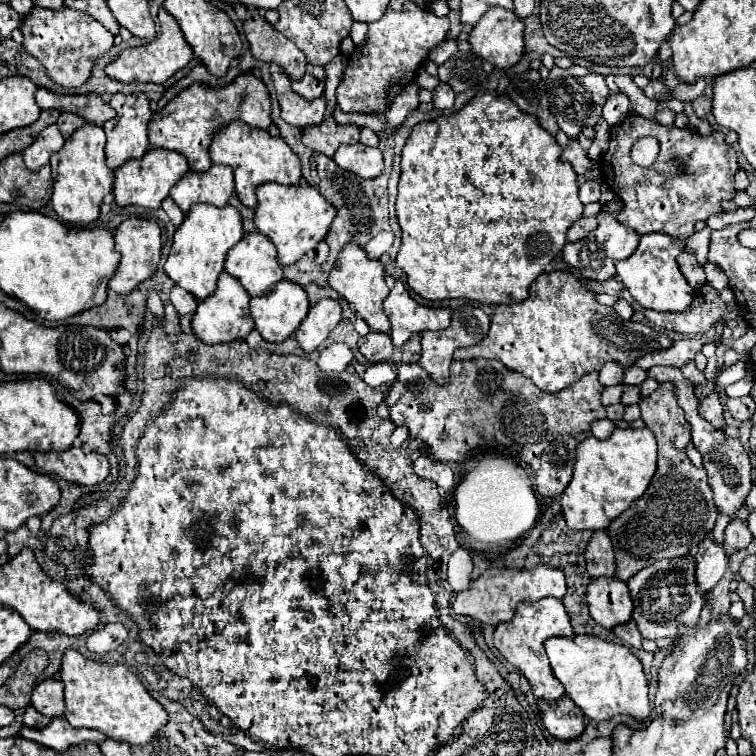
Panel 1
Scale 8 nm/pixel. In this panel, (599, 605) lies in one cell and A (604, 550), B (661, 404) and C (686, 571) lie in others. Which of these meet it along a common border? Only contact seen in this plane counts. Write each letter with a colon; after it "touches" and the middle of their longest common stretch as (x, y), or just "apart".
A: touches (604, 577)
B: touches (620, 579)
C: touches (631, 599)

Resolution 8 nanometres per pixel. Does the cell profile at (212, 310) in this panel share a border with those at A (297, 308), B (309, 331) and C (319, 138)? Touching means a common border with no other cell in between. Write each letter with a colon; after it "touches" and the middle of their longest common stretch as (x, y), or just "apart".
A: touches (251, 313)
B: apart
C: apart

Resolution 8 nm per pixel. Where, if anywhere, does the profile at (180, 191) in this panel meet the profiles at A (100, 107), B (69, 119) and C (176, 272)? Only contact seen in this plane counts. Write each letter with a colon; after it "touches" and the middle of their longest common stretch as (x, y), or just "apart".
A: apart
B: apart
C: touches (207, 202)

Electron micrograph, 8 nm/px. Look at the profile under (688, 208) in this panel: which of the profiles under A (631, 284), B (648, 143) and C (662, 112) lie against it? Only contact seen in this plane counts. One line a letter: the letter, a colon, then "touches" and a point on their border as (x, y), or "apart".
A: touches (664, 233)
B: touches (657, 153)
C: touches (660, 124)

